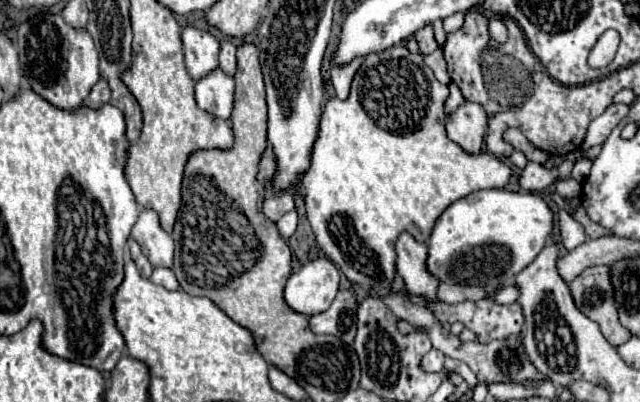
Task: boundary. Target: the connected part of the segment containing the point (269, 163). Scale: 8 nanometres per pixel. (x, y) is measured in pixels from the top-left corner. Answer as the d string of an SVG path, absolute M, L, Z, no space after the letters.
M271 147L265 149L265 153L261 155L261 161L259 161L259 171L257 171L257 179L259 181L267 181L275 175L275 157L273 157L273 151Z

